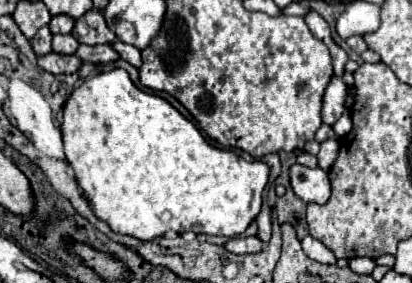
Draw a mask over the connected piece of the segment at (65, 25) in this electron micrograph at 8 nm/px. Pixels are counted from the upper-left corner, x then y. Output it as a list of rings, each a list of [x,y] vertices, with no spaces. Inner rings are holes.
[[[54,16],[50,20],[50,32],[52,34],[70,34],[74,28],[74,20],[70,16]]]

